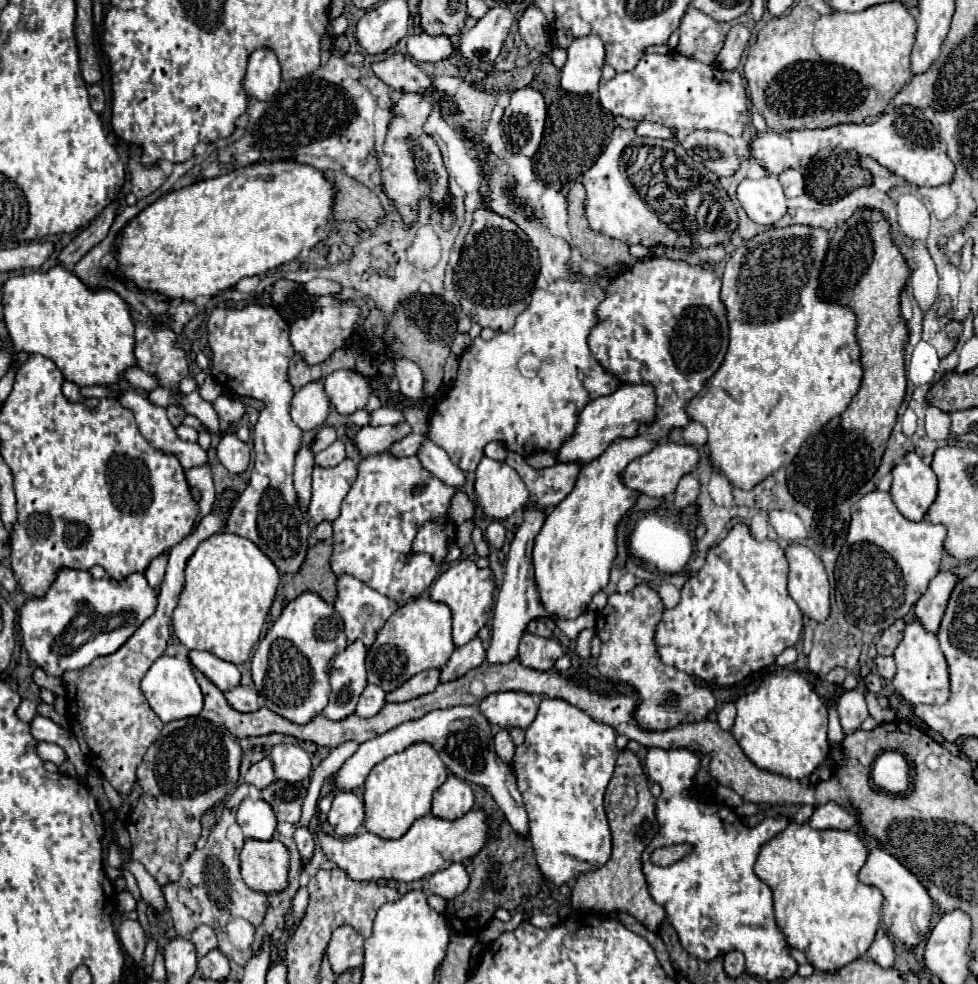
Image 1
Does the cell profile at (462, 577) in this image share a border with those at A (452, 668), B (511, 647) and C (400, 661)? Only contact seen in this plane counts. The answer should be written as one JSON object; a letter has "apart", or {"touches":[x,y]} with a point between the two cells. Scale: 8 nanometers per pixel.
{"A":{"touches":[466,642]},"B":{"touches":[491,612]},"C":{"touches":[450,613]}}

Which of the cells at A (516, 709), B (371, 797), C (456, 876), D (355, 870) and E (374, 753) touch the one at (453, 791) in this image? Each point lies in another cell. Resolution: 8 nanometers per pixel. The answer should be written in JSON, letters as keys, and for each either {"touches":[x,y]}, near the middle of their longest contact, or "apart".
{"A":"apart","B":{"touches":[434,792]},"C":"apart","D":{"touches":[451,819]},"E":{"touches":[463,779]}}

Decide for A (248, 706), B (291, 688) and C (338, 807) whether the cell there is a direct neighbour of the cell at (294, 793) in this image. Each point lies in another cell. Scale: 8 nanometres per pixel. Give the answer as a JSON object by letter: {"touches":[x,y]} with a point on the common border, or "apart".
{"A":"apart","B":"apart","C":"apart"}

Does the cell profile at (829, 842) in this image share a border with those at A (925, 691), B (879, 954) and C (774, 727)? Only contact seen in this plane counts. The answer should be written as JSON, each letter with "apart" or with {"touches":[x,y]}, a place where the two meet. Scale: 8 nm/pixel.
{"A":"apart","B":{"touches":[871,943]},"C":"apart"}

